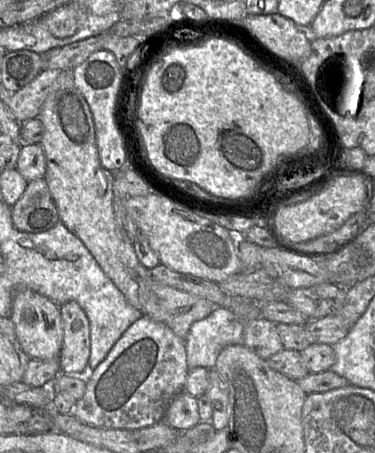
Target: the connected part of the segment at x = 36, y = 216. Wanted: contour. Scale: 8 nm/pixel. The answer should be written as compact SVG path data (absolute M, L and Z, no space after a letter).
M44 178L28 183L26 190L11 207L12 222L22 232L40 233L60 221L56 204Z

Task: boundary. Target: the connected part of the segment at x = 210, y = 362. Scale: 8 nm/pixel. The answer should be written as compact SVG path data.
M216 307L206 318L192 324L185 340L188 369L215 367L223 348L243 344L245 321L230 309Z

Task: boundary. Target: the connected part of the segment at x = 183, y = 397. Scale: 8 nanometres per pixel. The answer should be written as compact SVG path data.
M185 391L175 396L167 407L163 421L181 432L199 424L197 398Z

